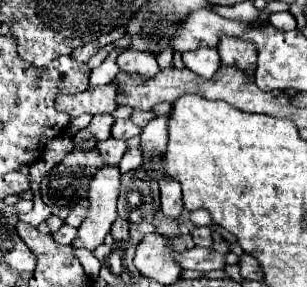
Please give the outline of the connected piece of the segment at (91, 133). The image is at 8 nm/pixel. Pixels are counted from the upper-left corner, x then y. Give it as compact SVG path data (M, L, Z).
M95 115L93 121L91 121L91 125L89 125L87 129L79 131L79 133L75 135L75 139L77 139L77 141L87 139L87 137L95 137L97 141L109 139L109 137L111 137L111 125L113 125L113 121L115 121L115 119L113 119L111 115Z

